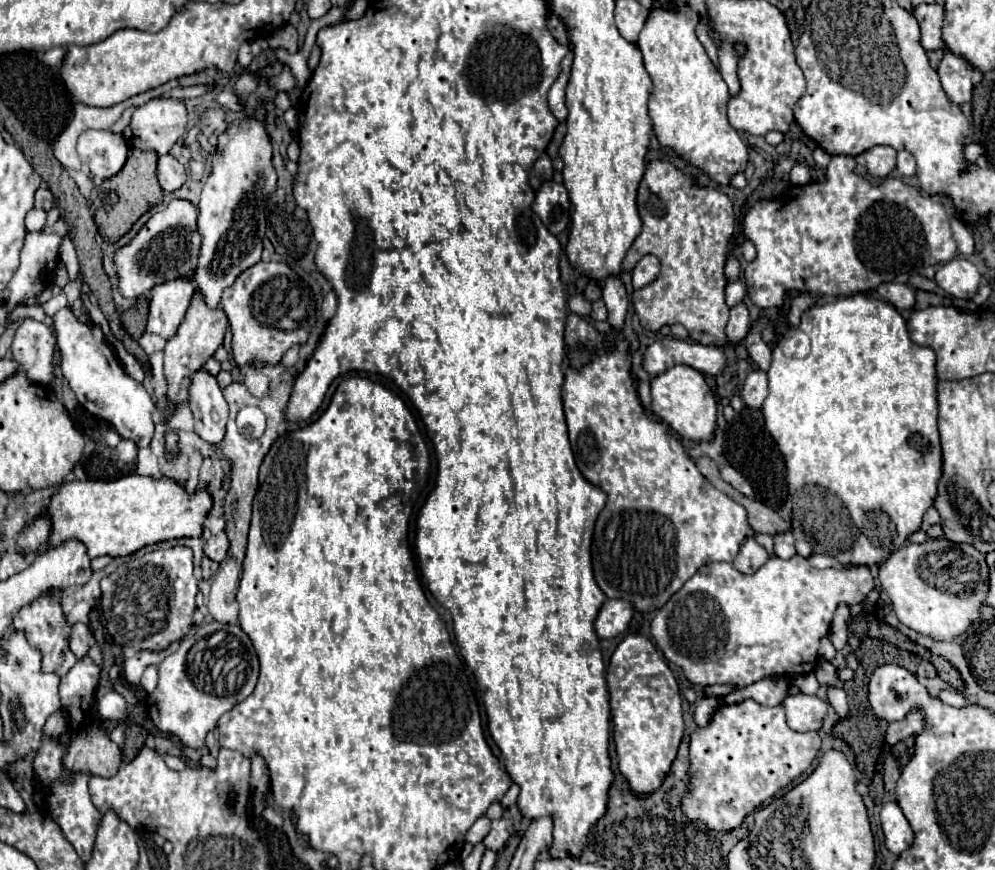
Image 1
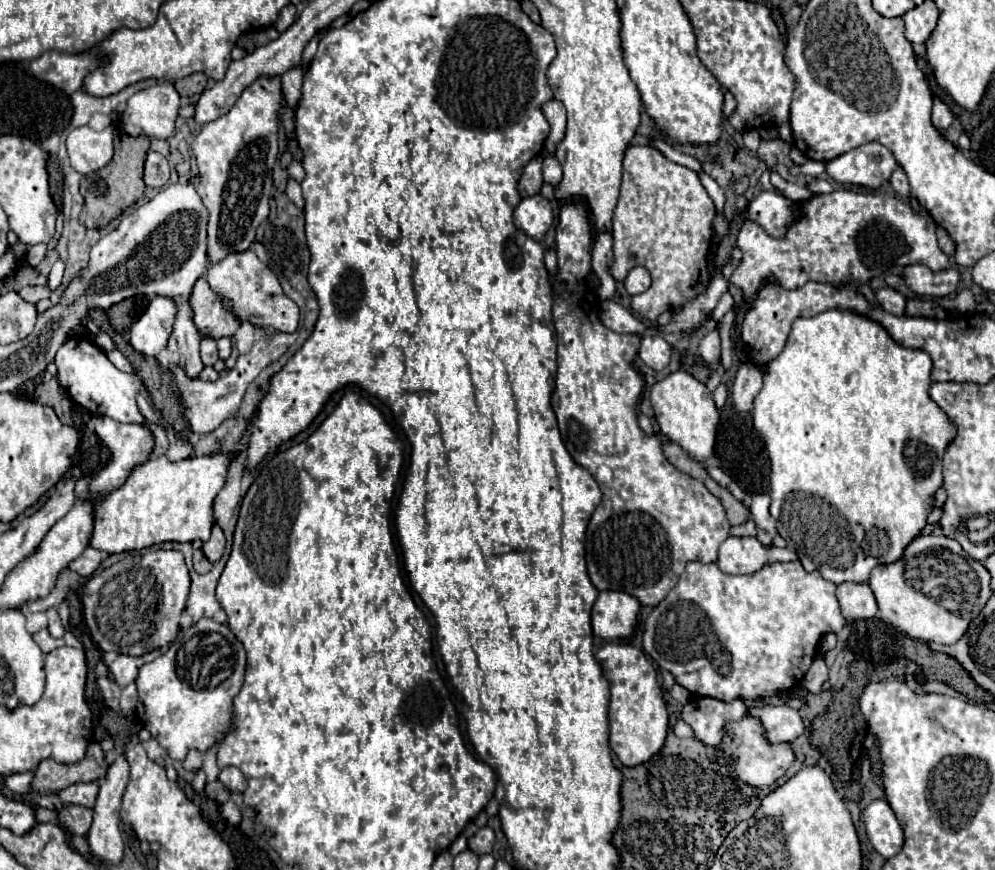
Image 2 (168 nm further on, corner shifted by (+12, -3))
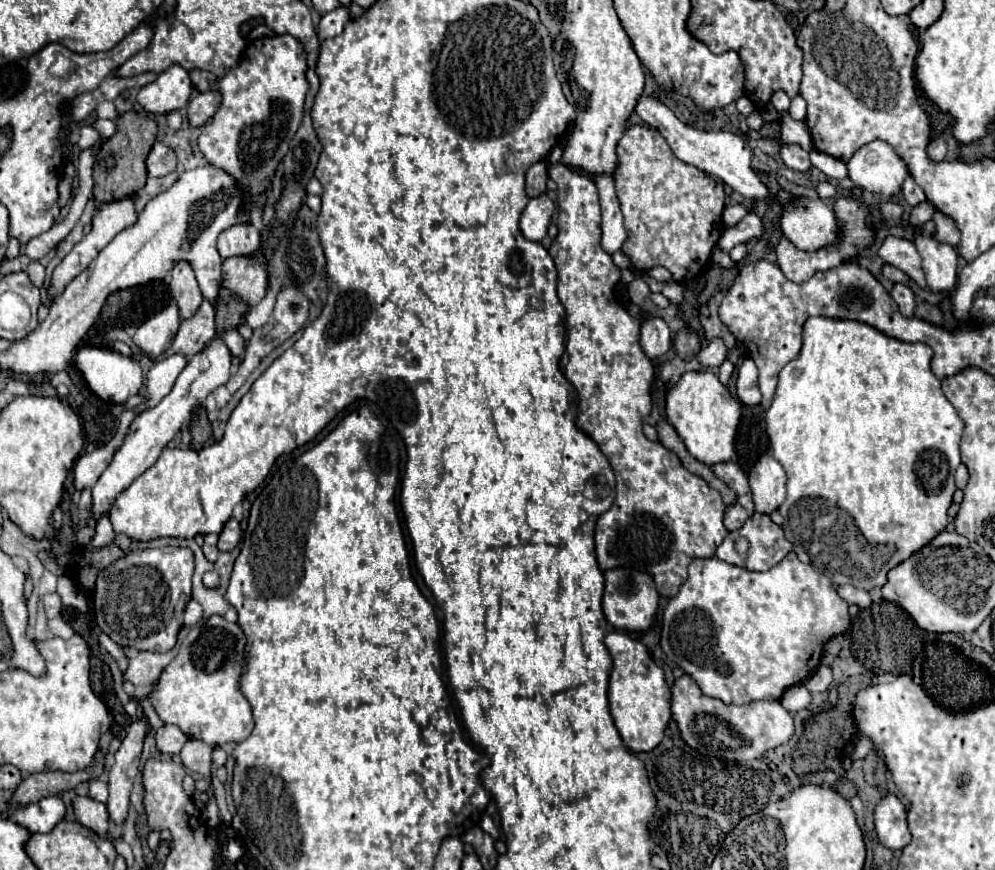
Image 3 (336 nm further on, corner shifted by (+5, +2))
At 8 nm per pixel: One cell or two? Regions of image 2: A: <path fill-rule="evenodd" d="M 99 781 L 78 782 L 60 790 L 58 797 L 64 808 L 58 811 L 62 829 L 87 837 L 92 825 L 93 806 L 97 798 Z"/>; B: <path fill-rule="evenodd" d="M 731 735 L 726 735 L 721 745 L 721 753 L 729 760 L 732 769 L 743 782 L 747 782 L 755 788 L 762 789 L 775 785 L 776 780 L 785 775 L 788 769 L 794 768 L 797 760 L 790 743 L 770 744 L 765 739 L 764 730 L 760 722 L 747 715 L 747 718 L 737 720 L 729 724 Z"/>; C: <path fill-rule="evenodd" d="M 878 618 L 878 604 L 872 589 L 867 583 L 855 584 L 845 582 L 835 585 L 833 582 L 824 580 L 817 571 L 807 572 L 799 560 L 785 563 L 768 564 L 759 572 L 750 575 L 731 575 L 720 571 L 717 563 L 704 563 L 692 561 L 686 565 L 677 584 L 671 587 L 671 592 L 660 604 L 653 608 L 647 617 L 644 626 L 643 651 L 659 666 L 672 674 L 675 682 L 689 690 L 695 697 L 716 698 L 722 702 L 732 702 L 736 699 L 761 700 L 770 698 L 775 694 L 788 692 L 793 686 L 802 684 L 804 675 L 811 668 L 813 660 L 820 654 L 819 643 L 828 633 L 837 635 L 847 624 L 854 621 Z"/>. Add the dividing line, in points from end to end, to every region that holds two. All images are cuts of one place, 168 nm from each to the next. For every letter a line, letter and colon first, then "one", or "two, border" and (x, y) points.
A: two, border (64, 805), (72, 803), (92, 807)
B: one
C: two, border (837, 585), (835, 598), (839, 605), (840, 613), (848, 623)

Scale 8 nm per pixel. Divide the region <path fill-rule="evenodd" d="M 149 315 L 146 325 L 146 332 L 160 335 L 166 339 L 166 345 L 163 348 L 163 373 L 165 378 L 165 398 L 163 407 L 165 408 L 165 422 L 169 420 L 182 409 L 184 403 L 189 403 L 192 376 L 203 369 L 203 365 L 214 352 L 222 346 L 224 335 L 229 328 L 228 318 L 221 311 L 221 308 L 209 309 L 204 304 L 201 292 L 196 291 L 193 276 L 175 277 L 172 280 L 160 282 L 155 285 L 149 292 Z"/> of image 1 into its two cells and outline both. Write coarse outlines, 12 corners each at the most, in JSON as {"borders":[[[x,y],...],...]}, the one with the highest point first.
{"borders":[[[193,276],[149,292],[146,332],[169,339],[196,291]],[[201,292],[163,348],[165,422],[229,328]]]}

